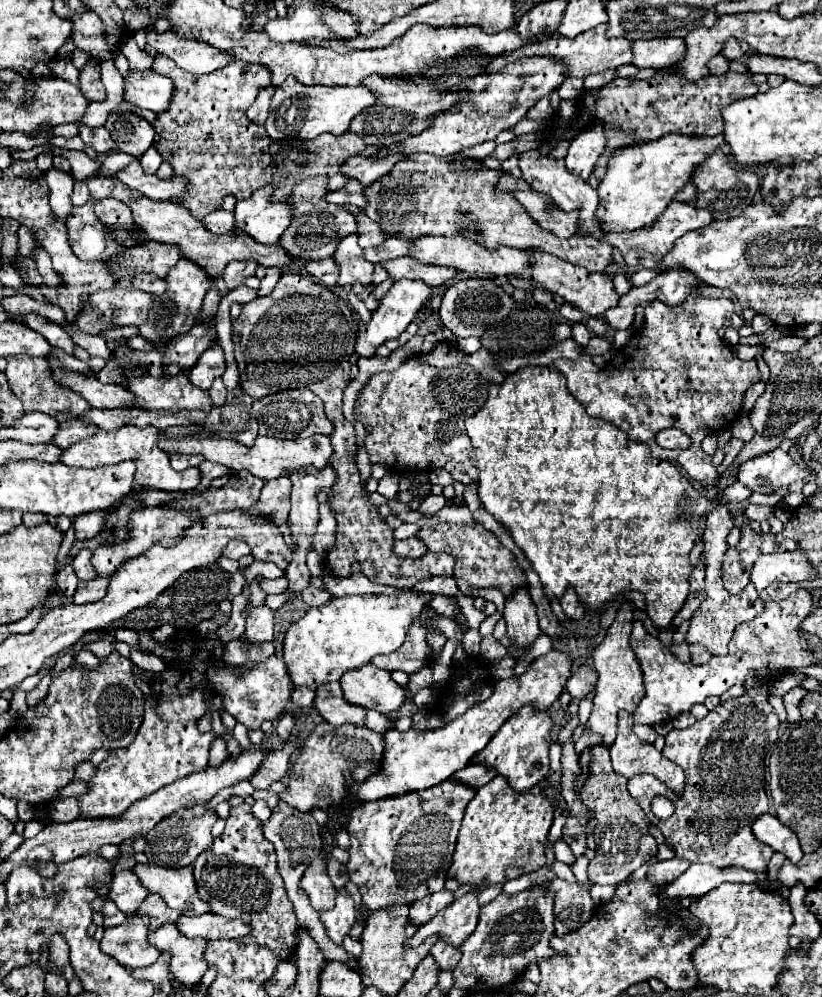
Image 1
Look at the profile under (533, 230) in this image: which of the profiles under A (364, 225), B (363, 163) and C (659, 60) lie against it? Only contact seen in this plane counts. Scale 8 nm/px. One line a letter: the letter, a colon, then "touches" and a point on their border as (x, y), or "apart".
A: touches (376, 222)
B: touches (387, 174)
C: apart

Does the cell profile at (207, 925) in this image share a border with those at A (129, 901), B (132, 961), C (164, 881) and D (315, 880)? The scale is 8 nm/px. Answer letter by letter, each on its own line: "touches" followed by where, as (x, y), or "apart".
A: apart
B: apart
C: touches (195, 915)
D: apart

